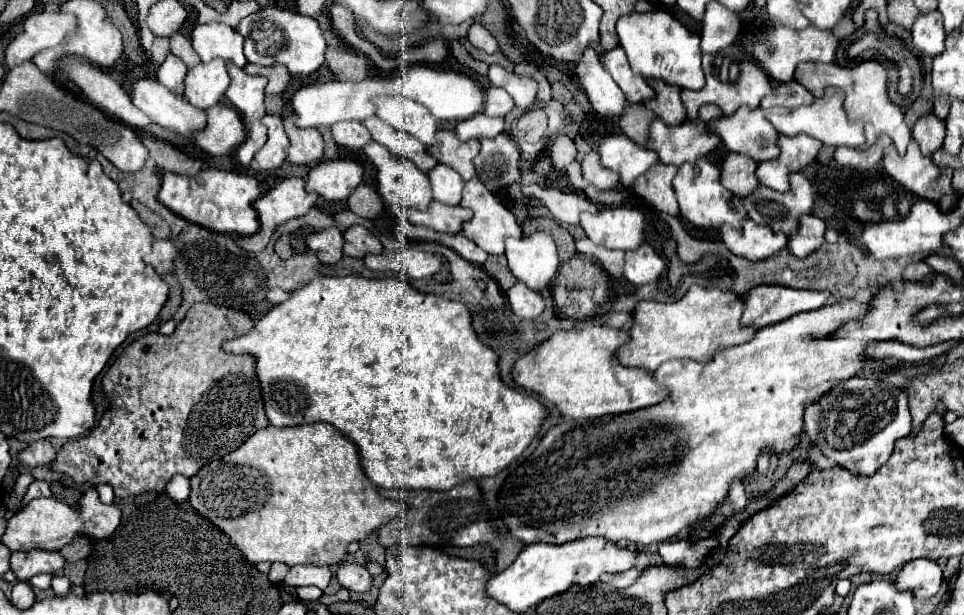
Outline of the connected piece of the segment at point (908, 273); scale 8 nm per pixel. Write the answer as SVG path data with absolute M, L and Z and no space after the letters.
M914 262L914 264L906 266L906 270L902 272L902 278L908 282L922 282L930 272L932 272L932 268L926 262Z

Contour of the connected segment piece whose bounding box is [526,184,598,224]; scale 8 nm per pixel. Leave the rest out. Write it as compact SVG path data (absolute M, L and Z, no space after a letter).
M536 184L528 186L526 192L528 196L538 198L552 212L552 216L562 224L578 224L580 210L588 210L588 212L598 210L596 204L580 192L564 192L560 188L540 188Z

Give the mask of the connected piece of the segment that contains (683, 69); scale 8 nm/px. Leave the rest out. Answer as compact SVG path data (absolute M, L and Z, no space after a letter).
M660 8L650 12L634 10L630 14L620 16L616 30L632 70L642 74L644 78L660 78L668 84L676 84L688 90L700 90L704 86L704 72L700 64L700 38L688 32L670 12Z

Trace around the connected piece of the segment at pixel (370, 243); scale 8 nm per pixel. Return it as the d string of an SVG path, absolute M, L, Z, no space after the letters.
M352 226L344 232L346 244L344 244L344 254L352 258L364 258L364 254L380 254L382 244L380 240L364 226Z

